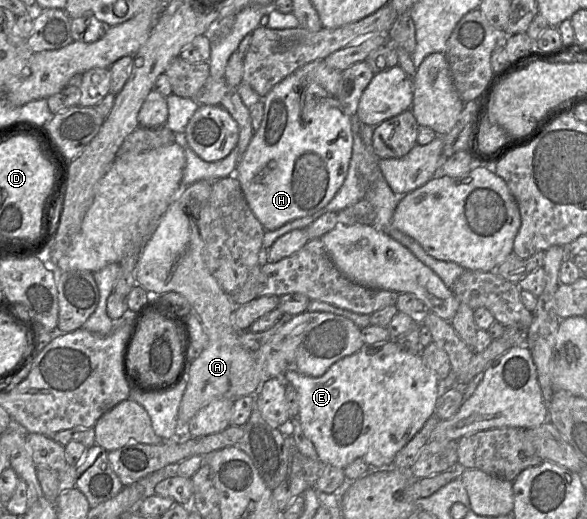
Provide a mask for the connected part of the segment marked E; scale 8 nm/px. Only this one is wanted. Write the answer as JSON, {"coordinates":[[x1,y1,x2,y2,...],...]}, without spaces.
{"coordinates":[[395,339,375,344,364,344,359,351,332,364,320,377,310,377,293,371,287,371,282,377,293,386,297,393,299,404,298,418,304,434,313,443,319,460,341,469,344,469,357,458,363,459,370,468,381,468,393,463,397,452,423,428,428,419,435,413,435,406,439,396,439,378,427,367,421,353,413,354,402,349]]}

